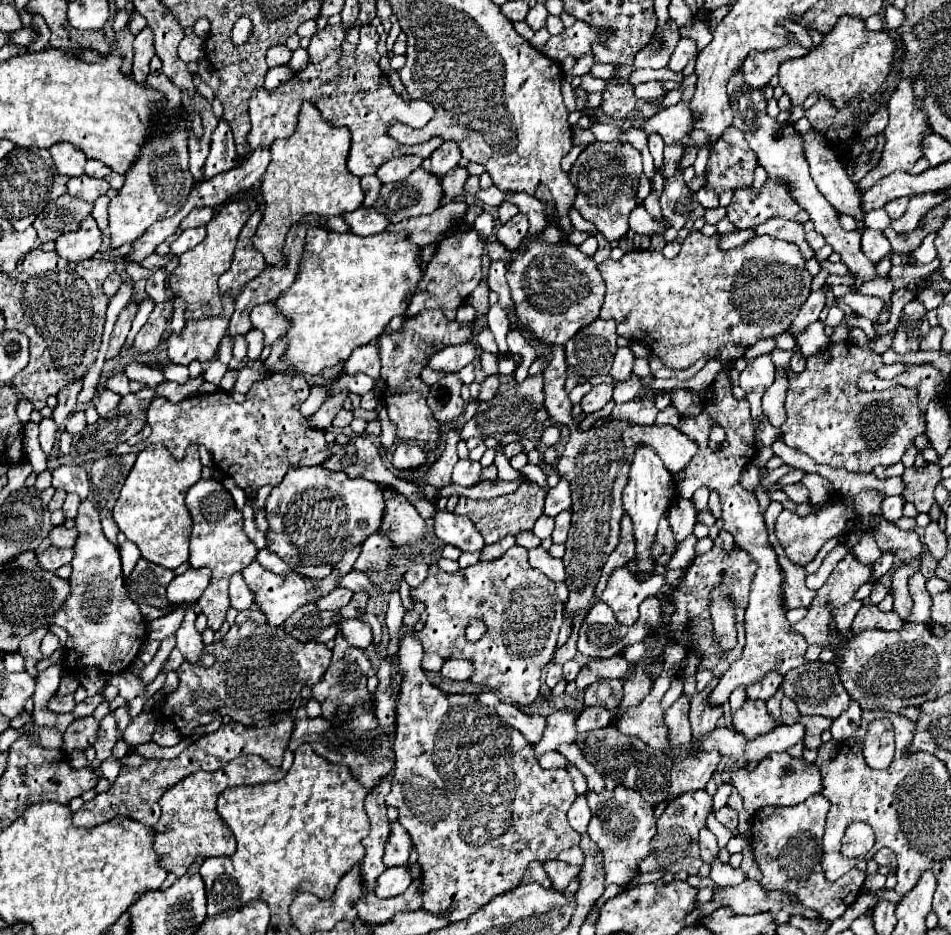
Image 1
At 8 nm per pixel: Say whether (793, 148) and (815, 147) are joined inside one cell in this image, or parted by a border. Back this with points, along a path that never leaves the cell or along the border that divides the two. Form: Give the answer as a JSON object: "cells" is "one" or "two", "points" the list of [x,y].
{"cells":"two","points":[[795,123],[796,131],[801,133],[804,140],[805,156],[808,160],[812,179],[820,193],[824,195],[825,200],[828,201]]}

